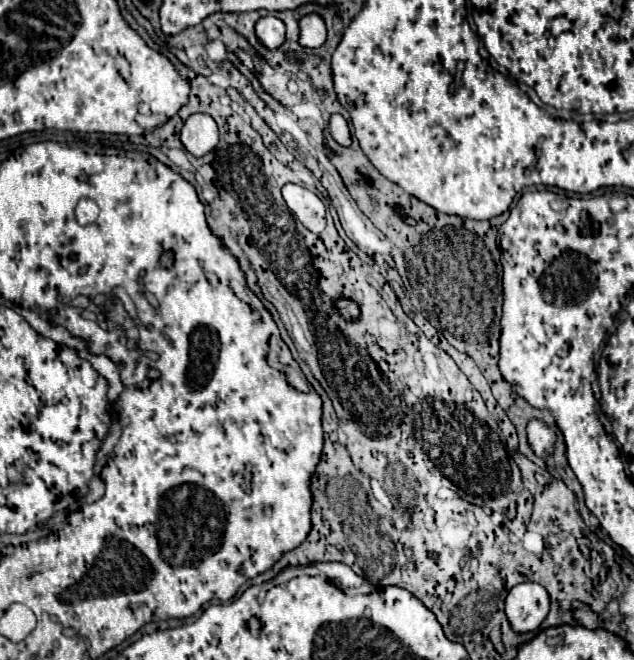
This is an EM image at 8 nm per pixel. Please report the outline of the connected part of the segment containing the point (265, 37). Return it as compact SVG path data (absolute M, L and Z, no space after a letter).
M272 14L260 18L254 26L254 32L262 42L262 46L266 46L268 50L276 50L284 42L284 22Z

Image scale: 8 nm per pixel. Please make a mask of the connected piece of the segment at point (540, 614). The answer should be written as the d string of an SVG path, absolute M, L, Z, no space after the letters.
M524 582L514 586L506 598L506 616L514 630L532 632L546 618L550 608L550 598L544 586Z

